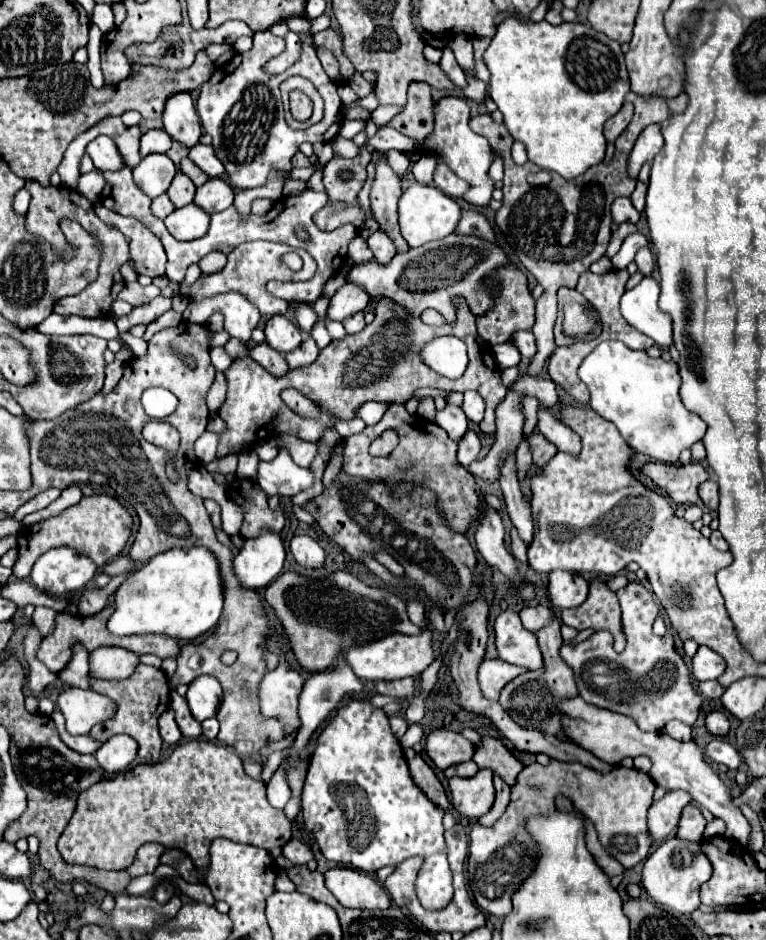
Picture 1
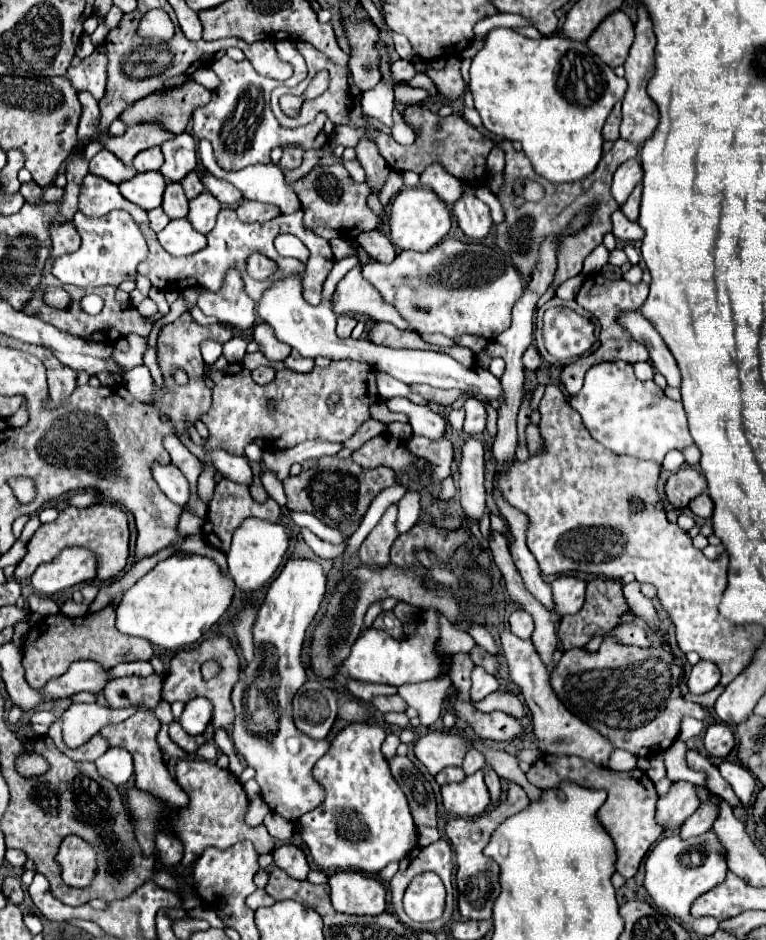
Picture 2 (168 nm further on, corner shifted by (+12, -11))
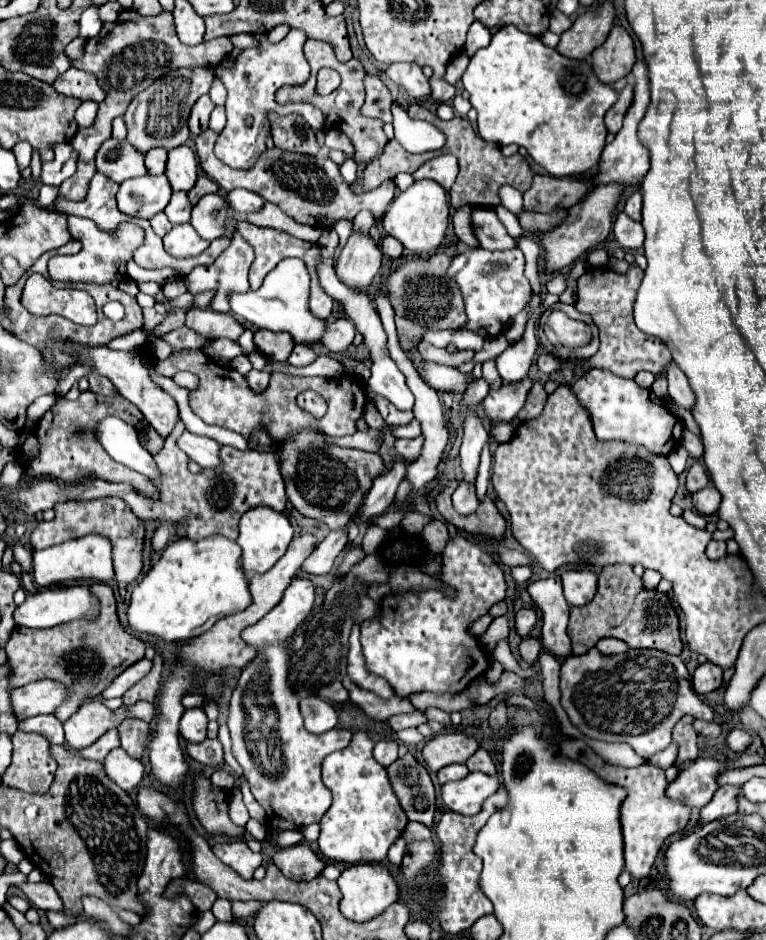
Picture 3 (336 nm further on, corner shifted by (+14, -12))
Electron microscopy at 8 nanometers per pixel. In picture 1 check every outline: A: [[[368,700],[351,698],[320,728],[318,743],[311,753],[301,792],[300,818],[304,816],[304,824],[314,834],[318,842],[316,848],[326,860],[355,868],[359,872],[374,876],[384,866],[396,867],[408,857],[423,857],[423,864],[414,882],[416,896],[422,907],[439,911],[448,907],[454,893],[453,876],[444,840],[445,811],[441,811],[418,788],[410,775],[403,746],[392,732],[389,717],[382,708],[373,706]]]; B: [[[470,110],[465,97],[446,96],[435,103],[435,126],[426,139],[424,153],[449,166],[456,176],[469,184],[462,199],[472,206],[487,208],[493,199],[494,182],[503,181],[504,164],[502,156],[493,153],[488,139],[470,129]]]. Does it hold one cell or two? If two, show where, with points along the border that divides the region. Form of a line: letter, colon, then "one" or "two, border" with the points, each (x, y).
A: one
B: two, border (495, 154), (488, 168), (488, 174), (495, 181)

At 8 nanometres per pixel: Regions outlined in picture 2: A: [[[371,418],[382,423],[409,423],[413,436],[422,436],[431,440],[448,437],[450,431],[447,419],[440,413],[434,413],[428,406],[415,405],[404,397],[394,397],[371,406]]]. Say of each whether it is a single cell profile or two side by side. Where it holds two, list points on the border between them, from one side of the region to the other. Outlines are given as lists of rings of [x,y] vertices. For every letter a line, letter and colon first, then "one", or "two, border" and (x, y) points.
A: two, border (384, 401), (383, 404), (391, 411), (403, 412), (408, 417), (409, 422)

